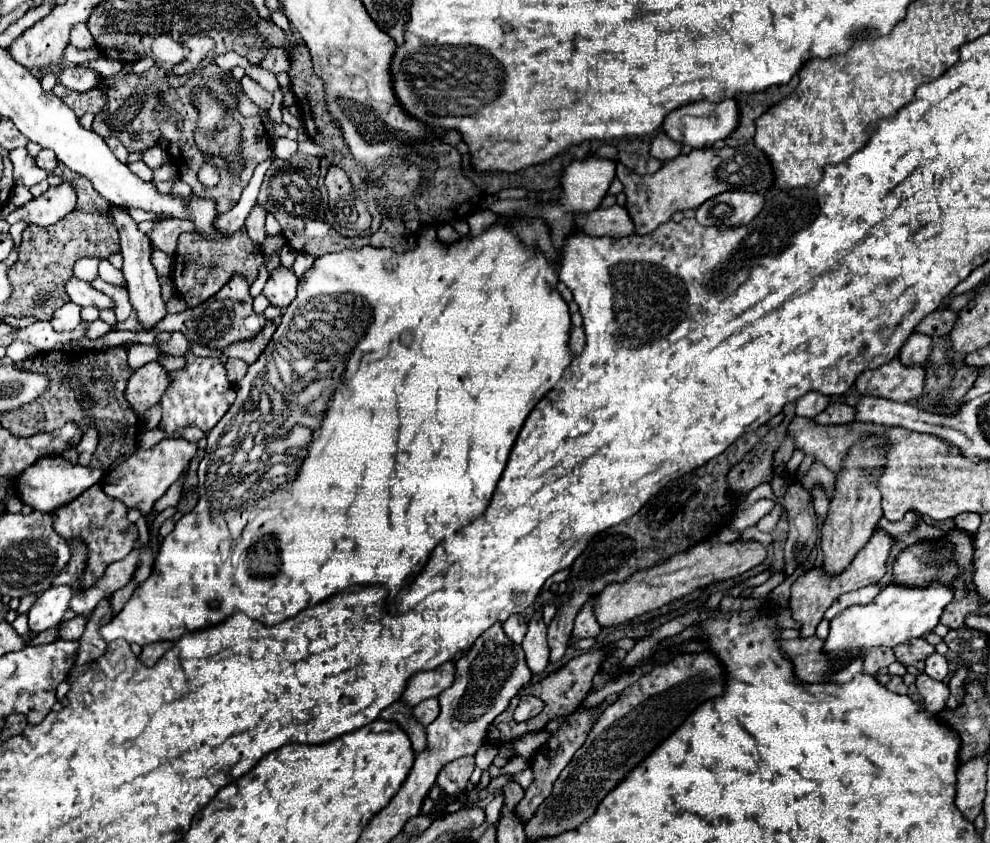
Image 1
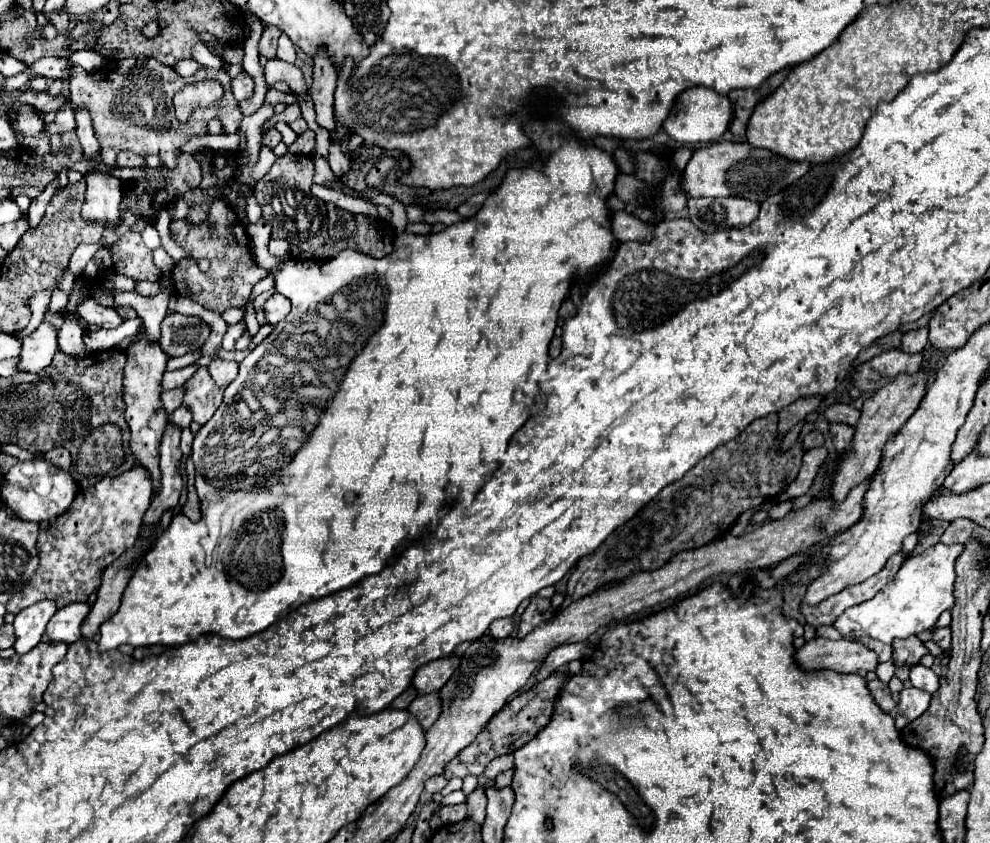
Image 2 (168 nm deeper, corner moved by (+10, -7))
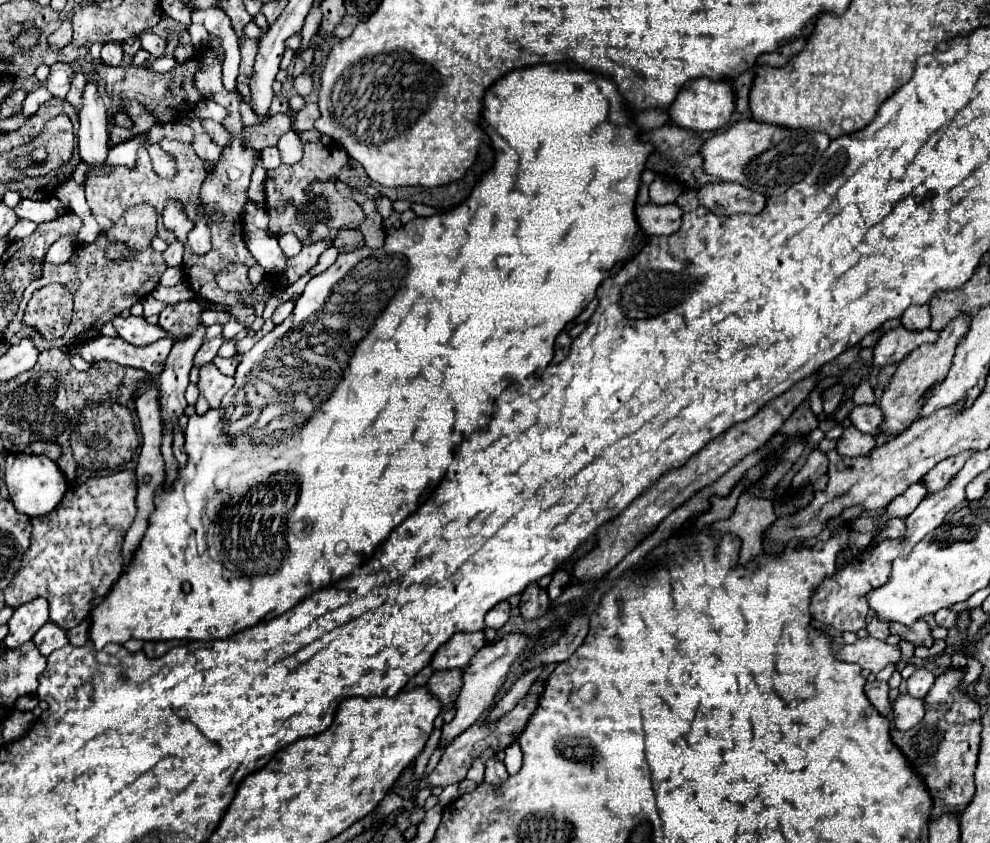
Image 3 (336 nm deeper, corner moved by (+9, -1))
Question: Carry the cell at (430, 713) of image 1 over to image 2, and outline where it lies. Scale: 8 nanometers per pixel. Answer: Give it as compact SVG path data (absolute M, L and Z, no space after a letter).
M429 693L429 695L419 695L411 701L409 713L417 715L421 727L427 731L441 715L441 697L439 693Z

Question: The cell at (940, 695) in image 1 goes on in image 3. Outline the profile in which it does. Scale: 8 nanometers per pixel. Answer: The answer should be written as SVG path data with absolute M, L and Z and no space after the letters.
M908 693L898 695L894 701L894 725L900 731L908 731L918 725L924 717L924 703L918 697L910 697Z

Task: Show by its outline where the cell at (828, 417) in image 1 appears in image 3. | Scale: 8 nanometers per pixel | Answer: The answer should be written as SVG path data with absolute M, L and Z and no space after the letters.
M852 425L844 429L842 437L838 439L838 455L842 457L860 457L860 455L866 455L870 453L870 449L876 445L876 439L854 429Z

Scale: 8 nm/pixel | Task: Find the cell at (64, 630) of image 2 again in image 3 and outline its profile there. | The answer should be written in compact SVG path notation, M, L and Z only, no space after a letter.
M48 621L48 625L44 625L36 635L34 635L34 643L40 649L42 655L50 655L54 649L62 649L64 645L68 645L68 631L54 625L52 621Z

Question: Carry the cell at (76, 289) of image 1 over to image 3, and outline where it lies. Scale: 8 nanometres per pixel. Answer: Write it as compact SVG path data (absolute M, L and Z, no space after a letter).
M116 315L112 317L112 325L118 331L118 335L132 345L148 345L166 335L166 331L160 329L158 325L150 325L146 323L144 317L134 317L134 315L130 317Z

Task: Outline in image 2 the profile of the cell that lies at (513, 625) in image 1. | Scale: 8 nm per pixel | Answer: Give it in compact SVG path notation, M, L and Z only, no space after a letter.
M505 617L505 619L497 619L491 623L489 627L489 633L495 637L495 639L503 639L503 637L509 637L513 631L513 619L511 617Z

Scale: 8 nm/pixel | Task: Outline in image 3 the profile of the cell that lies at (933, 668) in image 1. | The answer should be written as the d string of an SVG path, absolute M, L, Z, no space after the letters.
M920 667L912 673L912 677L908 679L908 693L912 697L926 697L926 693L930 691L930 687L934 685L934 675L932 671L928 671L926 667Z

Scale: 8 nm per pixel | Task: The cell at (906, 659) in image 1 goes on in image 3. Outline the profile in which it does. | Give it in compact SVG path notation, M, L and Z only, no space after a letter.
M916 621L912 627L890 625L890 633L898 635L904 641L910 641L914 647L932 647L934 639L930 635L930 627L924 621Z

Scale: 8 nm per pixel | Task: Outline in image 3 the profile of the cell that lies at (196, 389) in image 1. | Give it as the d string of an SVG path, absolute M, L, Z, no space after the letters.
M206 363L200 367L200 379L198 379L198 391L208 401L210 409L216 409L224 397L226 391L234 385L234 377L222 375L214 363Z

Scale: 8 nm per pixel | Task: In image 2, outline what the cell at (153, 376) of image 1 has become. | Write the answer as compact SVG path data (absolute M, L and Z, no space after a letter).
M189 365L185 369L177 369L177 371L165 371L163 375L163 391L169 391L169 389L175 389L175 387L181 387L189 381L189 377L193 377L193 373L197 371L199 365Z

